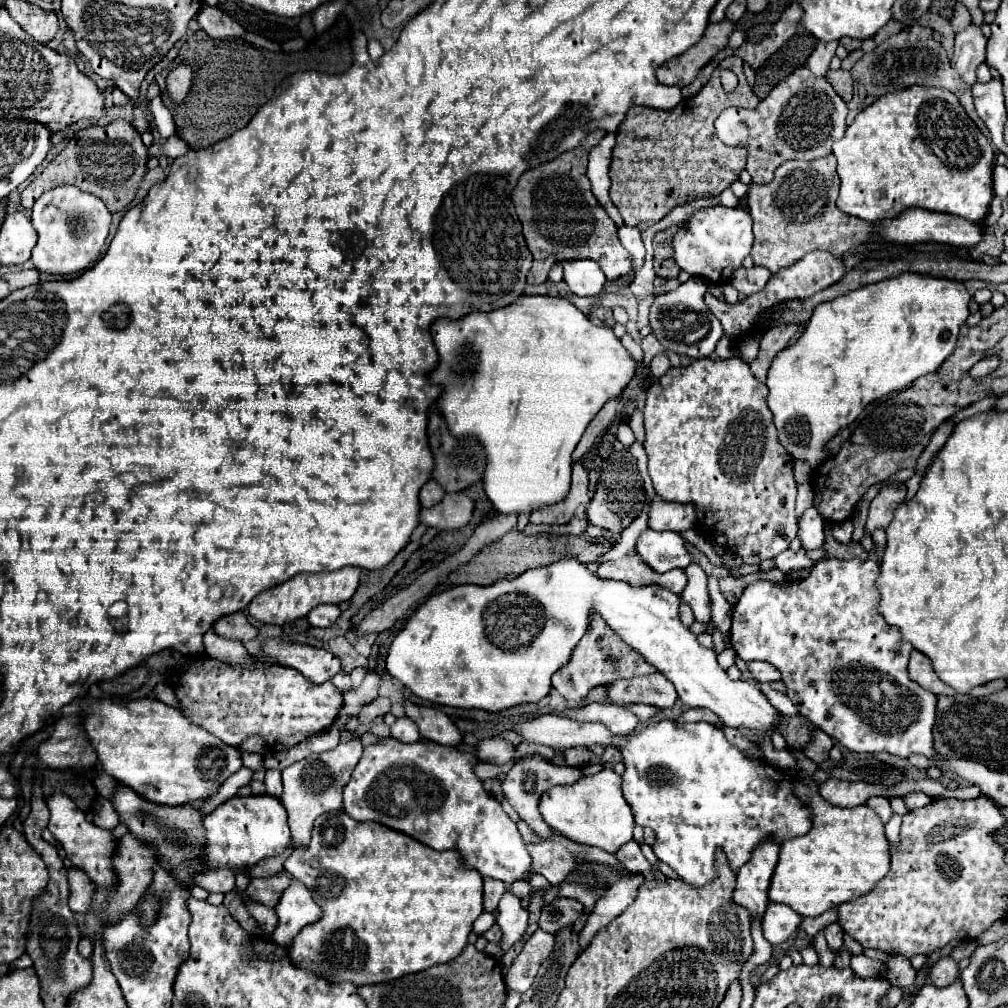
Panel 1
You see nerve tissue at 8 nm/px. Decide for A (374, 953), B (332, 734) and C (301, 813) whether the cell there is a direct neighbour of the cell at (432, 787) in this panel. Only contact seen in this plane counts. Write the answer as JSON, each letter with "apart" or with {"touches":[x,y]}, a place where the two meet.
{"A":{"touches":[414,839]},"B":"apart","C":{"touches":[350,778]}}

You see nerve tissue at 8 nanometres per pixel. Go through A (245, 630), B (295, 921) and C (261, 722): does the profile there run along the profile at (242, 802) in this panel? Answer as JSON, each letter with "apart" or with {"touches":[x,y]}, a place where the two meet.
{"A":"apart","B":"apart","C":"apart"}

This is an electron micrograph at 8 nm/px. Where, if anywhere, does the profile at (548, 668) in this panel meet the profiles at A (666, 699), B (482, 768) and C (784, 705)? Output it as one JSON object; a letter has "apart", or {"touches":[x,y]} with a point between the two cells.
{"A":{"touches":[670,681]},"B":"apart","C":{"touches":[768,700]}}

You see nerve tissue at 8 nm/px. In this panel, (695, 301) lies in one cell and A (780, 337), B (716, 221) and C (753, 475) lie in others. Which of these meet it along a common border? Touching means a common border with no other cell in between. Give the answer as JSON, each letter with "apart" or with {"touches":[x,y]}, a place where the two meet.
{"A":"apart","B":{"touches":[702,277]},"C":{"touches":[703,357]}}

